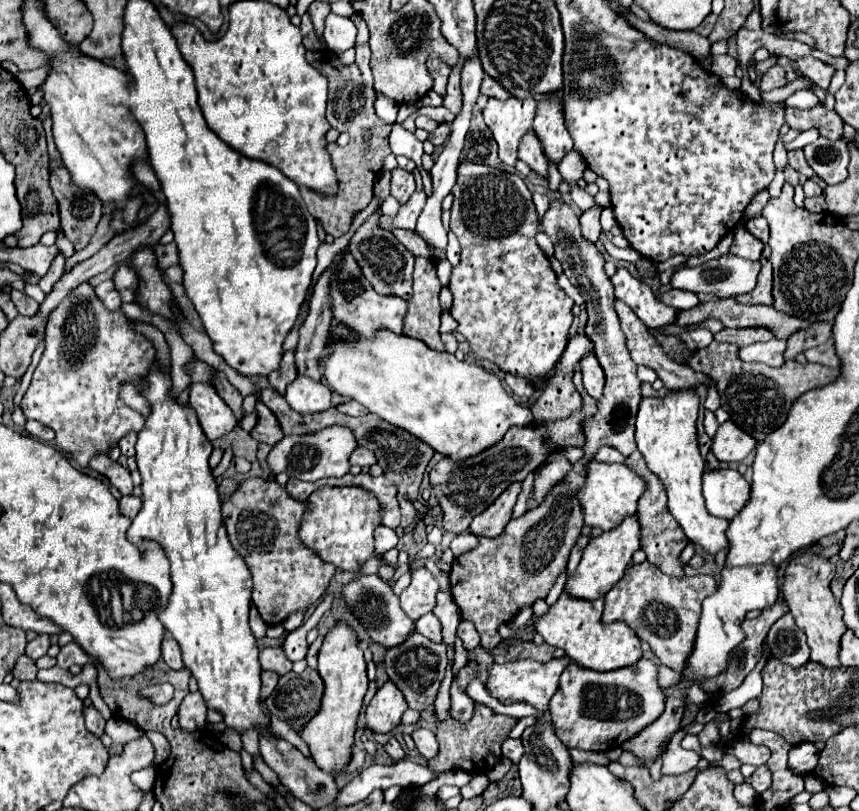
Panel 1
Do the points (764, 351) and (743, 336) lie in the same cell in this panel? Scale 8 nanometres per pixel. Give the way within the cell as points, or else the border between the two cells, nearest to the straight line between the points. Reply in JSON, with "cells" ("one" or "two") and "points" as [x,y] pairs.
{"cells":"two","points":[[740,349],[754,343],[768,342],[769,340],[772,340],[774,337]]}

